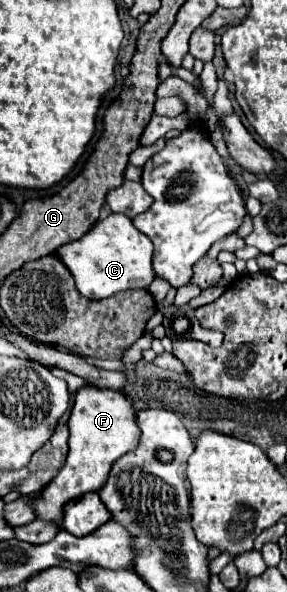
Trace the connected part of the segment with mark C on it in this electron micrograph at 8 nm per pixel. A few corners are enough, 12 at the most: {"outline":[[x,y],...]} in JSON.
{"outline":[[119,213],[55,253],[79,293],[147,289],[153,243]]}

